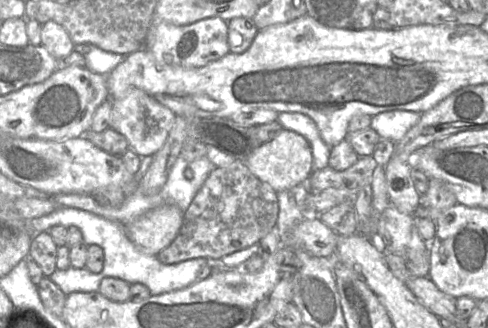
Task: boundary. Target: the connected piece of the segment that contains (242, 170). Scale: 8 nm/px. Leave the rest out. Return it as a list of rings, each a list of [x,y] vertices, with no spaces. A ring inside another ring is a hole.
[[[235,160],[227,167],[211,171],[185,211],[178,235],[167,248],[157,254],[157,258],[167,265],[195,258],[221,260],[224,256],[258,243],[276,226],[278,215],[277,192],[259,180],[243,161]]]

